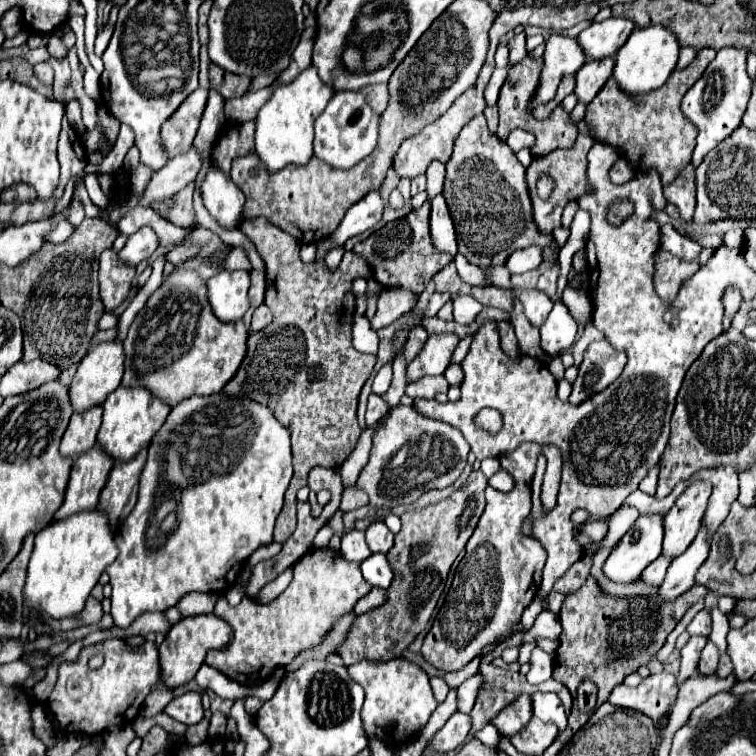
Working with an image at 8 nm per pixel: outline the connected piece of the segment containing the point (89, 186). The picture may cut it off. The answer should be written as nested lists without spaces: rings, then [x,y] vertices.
[[[88,174],[83,182],[92,203],[101,209],[106,209],[109,205],[110,199],[101,190],[97,181],[97,175]]]

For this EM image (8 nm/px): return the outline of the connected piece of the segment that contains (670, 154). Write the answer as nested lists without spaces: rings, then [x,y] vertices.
[[[712,48],[700,50],[688,68],[674,72],[674,76],[670,76],[662,88],[646,92],[646,96],[630,96],[618,88],[614,78],[610,78],[586,110],[586,120],[594,126],[598,140],[618,148],[618,152],[634,168],[658,170],[662,184],[670,184],[670,180],[674,180],[674,176],[678,176],[678,172],[690,162],[698,136],[698,128],[682,114],[680,102],[692,84],[702,76],[706,66],[714,60],[714,56],[716,50]]]

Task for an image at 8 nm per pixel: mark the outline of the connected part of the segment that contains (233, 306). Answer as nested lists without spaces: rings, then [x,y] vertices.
[[[222,270],[208,280],[208,296],[214,314],[222,322],[240,320],[246,308],[246,296],[250,288],[250,276],[246,270]]]

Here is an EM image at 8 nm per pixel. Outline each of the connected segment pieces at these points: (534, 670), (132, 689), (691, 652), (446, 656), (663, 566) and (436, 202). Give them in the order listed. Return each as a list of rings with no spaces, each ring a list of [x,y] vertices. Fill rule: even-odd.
[[[534,648],[530,656],[530,672],[526,674],[526,678],[530,684],[542,684],[552,676],[552,668],[554,668],[554,658],[544,650]]]
[[[108,640],[108,642],[96,644],[96,646],[86,646],[86,648],[82,648],[78,660],[74,662],[63,661],[59,665],[58,682],[52,690],[46,706],[48,706],[50,714],[54,716],[54,720],[58,722],[58,728],[64,734],[86,734],[86,736],[102,734],[110,726],[130,724],[140,714],[140,708],[142,708],[148,692],[158,682],[158,674],[160,674],[160,662],[158,662],[158,650],[156,650],[154,642],[146,642],[138,648],[126,646],[122,640]],[[94,652],[104,652],[104,658],[106,658],[98,670],[88,668],[88,660]]]
[[[704,636],[690,637],[690,642],[680,650],[680,672],[676,676],[678,684],[682,684],[686,678],[690,678],[692,674],[696,674],[698,668],[698,660],[700,660],[700,652],[706,645],[707,639]]]
[[[526,442],[514,452],[500,456],[500,466],[514,478],[514,488],[510,492],[486,488],[484,514],[466,544],[466,554],[454,572],[454,582],[422,644],[424,660],[442,672],[462,670],[484,646],[506,634],[520,622],[524,608],[538,592],[546,552],[522,532],[524,518],[530,512],[530,486],[538,452],[542,452],[542,446]]]
[[[658,556],[644,572],[642,572],[642,580],[646,580],[646,584],[652,584],[652,586],[660,586],[664,576],[666,576],[666,570],[670,566],[672,558],[670,556]]]
[[[442,194],[432,198],[432,214],[430,214],[430,234],[432,234],[432,244],[436,250],[446,252],[446,254],[456,254],[456,232],[454,232],[454,222],[450,218],[446,200]]]

